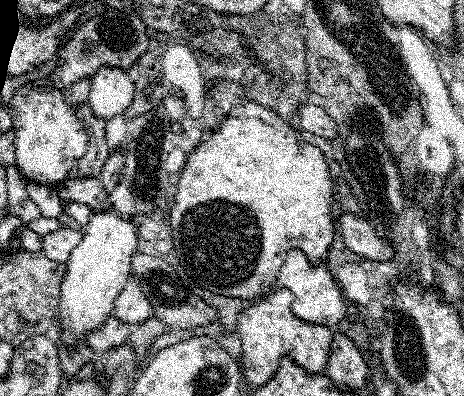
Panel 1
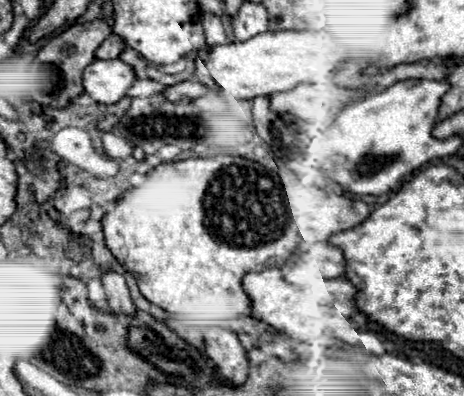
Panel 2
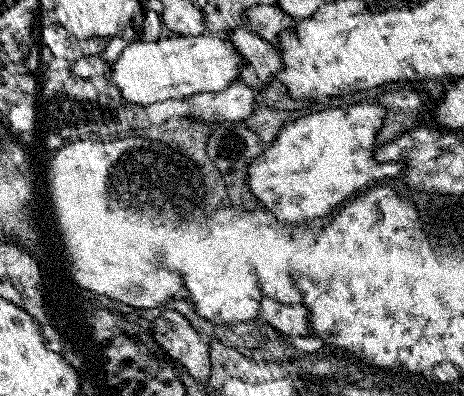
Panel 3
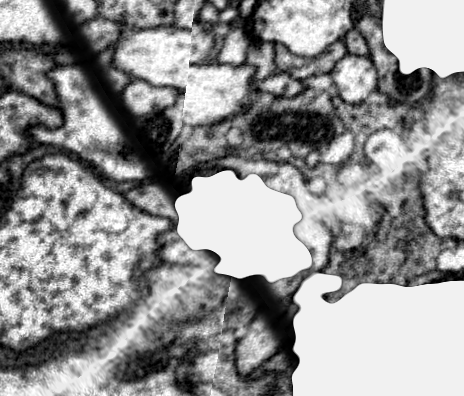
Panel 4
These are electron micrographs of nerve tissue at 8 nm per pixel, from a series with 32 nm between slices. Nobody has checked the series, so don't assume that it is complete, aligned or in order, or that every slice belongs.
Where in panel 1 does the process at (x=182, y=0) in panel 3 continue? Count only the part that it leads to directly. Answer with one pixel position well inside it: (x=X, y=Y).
(x=59, y=247)

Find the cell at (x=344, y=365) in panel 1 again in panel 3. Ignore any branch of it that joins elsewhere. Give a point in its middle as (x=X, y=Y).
(x=293, y=321)

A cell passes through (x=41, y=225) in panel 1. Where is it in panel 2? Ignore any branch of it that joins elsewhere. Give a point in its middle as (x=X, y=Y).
(x=233, y=3)

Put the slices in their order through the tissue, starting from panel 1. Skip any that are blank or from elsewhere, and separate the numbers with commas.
1, 2, 4, 3

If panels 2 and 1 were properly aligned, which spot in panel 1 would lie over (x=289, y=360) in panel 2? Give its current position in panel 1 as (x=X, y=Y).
(x=368, y=300)

